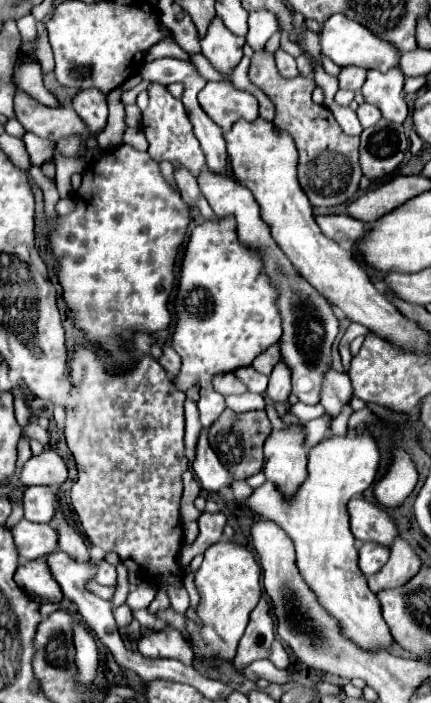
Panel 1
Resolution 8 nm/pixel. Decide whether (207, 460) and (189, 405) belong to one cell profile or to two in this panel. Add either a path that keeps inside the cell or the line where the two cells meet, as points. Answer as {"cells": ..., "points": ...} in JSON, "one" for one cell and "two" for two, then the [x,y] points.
{"cells":"two","points":[[190,462],[194,461],[196,444],[198,443],[198,438],[201,434],[202,428]]}

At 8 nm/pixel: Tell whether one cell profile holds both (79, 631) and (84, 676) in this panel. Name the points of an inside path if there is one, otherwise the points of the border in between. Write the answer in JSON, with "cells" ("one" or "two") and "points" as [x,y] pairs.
{"cells":"one","points":[[87,654]]}

